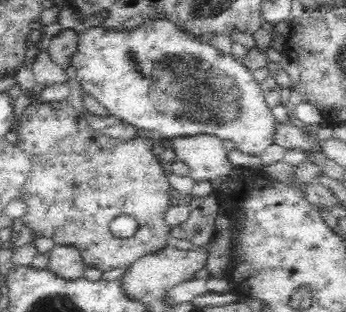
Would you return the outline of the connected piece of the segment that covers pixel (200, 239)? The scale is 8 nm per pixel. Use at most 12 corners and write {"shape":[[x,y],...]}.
{"shape":[[214,195],[194,198],[189,224],[168,230],[168,239],[204,246],[214,237],[219,214]]}

